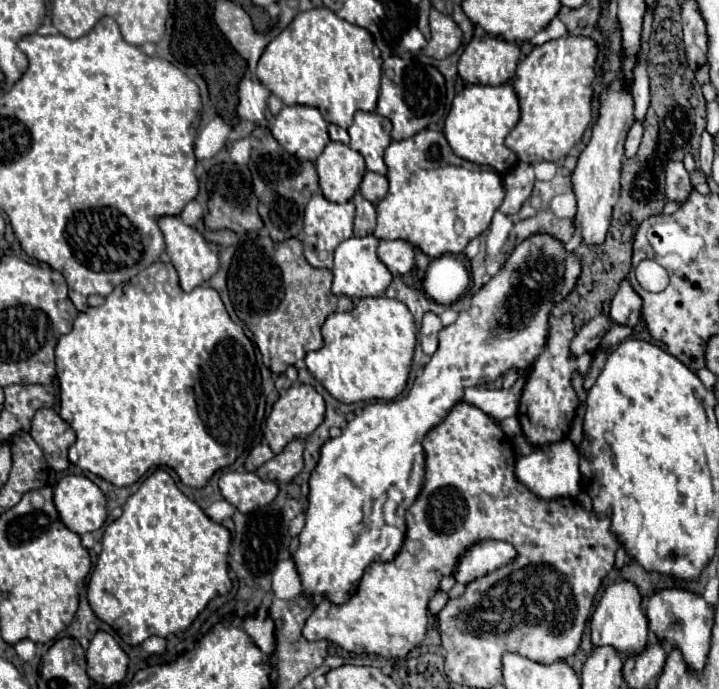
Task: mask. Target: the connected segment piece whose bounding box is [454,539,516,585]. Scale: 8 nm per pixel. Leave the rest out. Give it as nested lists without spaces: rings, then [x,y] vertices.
[[[478,541],[476,545],[468,547],[459,561],[454,574],[455,580],[466,585],[496,567],[506,565],[510,559],[516,557],[516,549],[504,541]]]

